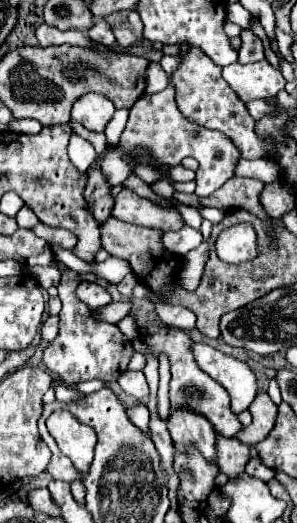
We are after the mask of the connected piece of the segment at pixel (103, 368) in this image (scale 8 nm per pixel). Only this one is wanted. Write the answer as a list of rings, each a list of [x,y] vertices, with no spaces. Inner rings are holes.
[[[72,269],[62,271],[62,281],[58,285],[58,297],[62,301],[60,311],[60,333],[58,337],[44,349],[44,365],[56,373],[64,383],[80,383],[90,379],[102,379],[106,383],[116,381],[128,367],[130,357],[134,355],[132,341],[116,327],[106,321],[96,321],[90,309],[78,301],[76,287],[80,283],[80,275]]]

